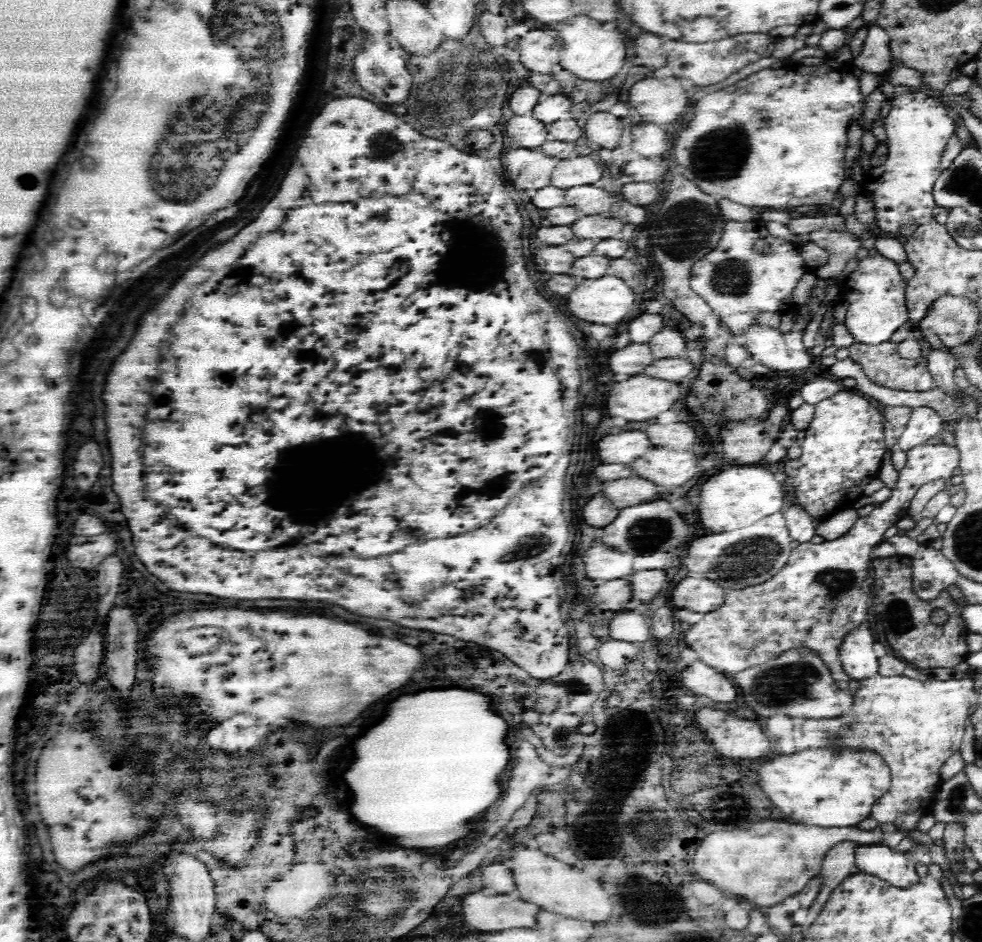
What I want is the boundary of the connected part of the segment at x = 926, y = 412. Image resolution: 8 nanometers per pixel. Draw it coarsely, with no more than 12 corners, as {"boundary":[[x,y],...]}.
{"boundary":[[928,406],[912,410],[898,448],[924,444],[940,436],[944,420]]}

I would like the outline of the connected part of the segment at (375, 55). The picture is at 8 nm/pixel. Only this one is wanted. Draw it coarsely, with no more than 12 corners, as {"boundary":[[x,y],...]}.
{"boundary":[[370,44],[354,62],[374,104],[406,104],[406,64]]}

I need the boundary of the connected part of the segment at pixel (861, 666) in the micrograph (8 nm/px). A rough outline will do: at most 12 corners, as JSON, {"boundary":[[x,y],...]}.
{"boundary":[[854,628],[840,648],[850,680],[878,674],[872,634]]}

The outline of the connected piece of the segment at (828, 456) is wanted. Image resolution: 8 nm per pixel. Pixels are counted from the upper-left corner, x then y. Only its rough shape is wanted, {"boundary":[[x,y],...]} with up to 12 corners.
{"boundary":[[840,390],[818,402],[794,502],[818,526],[860,498],[886,452],[880,406]]}

